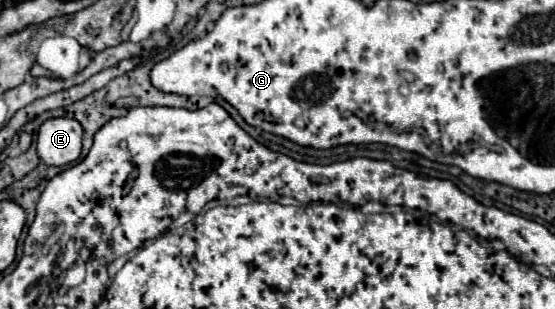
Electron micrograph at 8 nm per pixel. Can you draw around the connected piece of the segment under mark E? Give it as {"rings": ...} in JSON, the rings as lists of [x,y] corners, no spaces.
{"rings":[[[50,118],[38,130],[36,152],[48,166],[64,166],[78,160],[82,150],[82,126],[72,118]]]}

